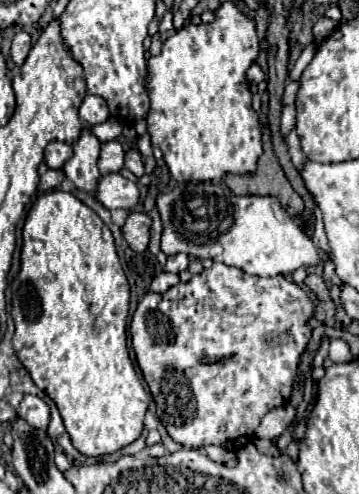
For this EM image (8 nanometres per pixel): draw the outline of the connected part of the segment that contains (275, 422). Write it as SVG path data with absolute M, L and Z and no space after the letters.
M278 407L278 409L268 411L256 429L256 437L258 439L270 439L270 441L280 437L282 431L292 423L294 413L296 413L294 407Z

